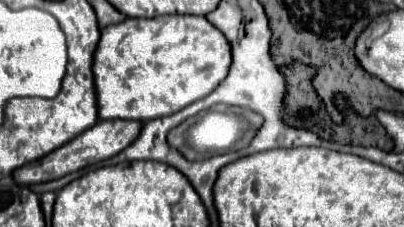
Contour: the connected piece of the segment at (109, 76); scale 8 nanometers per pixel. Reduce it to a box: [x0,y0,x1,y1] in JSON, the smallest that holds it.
[93,16,231,120]

